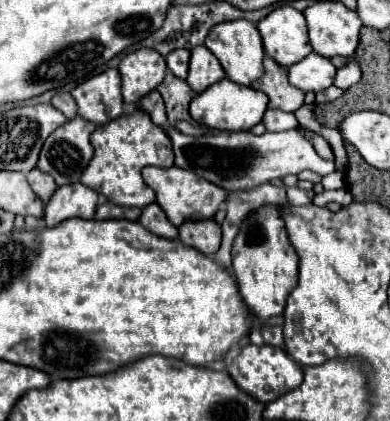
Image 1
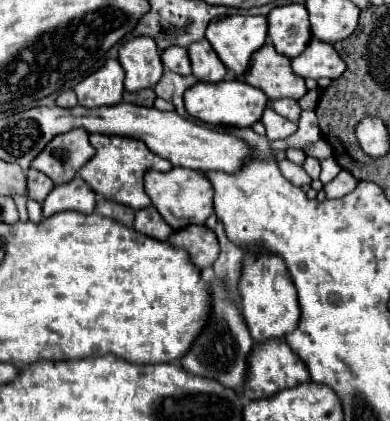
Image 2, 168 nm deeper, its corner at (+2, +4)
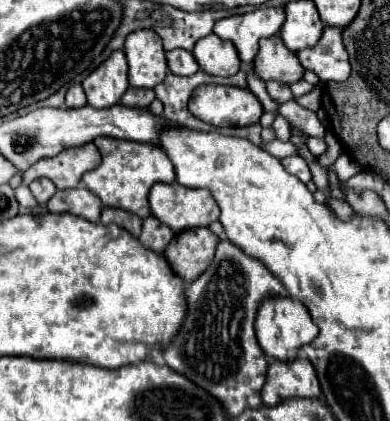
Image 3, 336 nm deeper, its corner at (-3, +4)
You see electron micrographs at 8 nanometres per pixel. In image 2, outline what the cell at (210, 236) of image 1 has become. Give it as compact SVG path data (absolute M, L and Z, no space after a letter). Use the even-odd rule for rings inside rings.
M190 225L178 229L170 235L168 243L174 247L182 247L198 269L212 267L212 263L218 257L218 239L214 231L210 231L204 225Z

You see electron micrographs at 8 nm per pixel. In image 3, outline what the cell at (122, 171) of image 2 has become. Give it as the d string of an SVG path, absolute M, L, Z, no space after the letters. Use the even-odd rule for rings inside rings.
M109 137L95 139L93 143L101 151L103 161L97 169L87 171L83 175L83 185L89 187L89 191L93 191L103 205L121 207L125 211L133 211L141 219L147 219L151 215L147 201L151 185L159 181L171 183L175 179L175 169L167 153L157 151L157 147L145 147L145 143L129 143L123 139L109 139Z

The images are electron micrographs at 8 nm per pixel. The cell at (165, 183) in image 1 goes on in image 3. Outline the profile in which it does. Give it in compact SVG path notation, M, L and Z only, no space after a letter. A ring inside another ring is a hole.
M177 181L153 185L149 205L151 213L175 233L193 227L207 227L219 219L219 207L209 189L191 189Z

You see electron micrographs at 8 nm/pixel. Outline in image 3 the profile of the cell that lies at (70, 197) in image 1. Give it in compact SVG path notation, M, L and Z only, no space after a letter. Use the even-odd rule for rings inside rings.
M79 185L75 189L57 191L49 199L47 209L51 213L73 213L73 215L81 215L89 221L99 221L101 201L85 185Z

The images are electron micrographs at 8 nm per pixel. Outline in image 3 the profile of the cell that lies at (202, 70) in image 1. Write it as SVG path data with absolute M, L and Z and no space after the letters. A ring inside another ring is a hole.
M213 33L195 43L193 55L199 67L209 75L231 77L241 69L241 61L233 51L233 43L217 39L217 35Z

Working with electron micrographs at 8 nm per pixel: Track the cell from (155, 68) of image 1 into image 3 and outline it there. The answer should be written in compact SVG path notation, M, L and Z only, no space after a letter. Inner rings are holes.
M139 29L127 35L125 55L129 63L129 85L131 87L155 87L165 79L168 65L161 45L161 37L151 29Z

